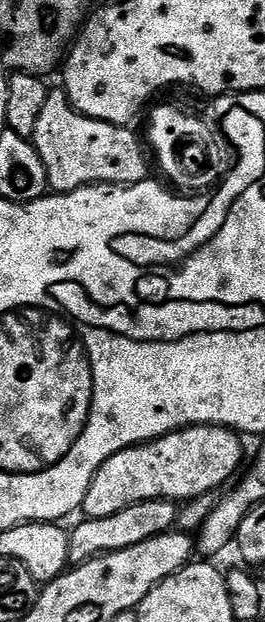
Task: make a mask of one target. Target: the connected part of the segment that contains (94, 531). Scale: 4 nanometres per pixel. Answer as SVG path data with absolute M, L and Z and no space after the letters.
M145 500L120 510L120 514L108 514L108 518L83 519L83 524L76 525L70 532L70 564L77 566L105 552L128 550L128 546L140 546L140 542L148 542L148 538L162 536L174 528L178 509L179 505L172 500Z

